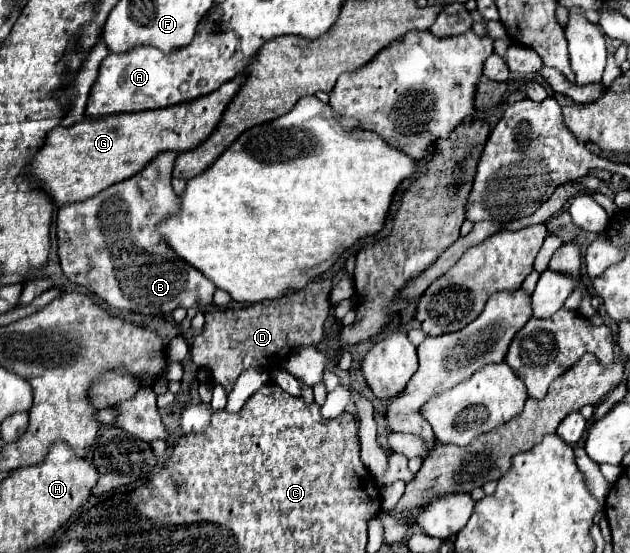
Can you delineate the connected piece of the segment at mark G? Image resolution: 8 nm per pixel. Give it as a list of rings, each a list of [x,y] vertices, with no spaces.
[[[245,72],[237,74],[215,92],[177,106],[83,120],[71,128],[59,126],[47,136],[43,150],[35,154],[31,176],[43,182],[43,190],[57,202],[57,206],[85,202],[101,190],[139,174],[161,152],[187,152],[203,144],[203,140],[207,140],[217,128],[227,102],[235,98],[243,82]]]

